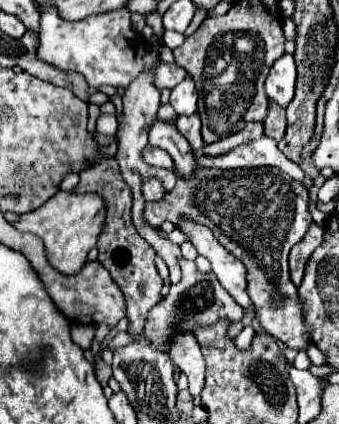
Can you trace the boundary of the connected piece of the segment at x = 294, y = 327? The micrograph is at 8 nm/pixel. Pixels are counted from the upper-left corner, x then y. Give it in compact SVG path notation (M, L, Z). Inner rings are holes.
M196 168L192 178L182 178L178 174L176 186L166 194L166 198L162 198L162 202L148 202L144 218L152 228L158 228L164 220L180 226L182 218L208 226L214 238L244 262L248 272L248 296L258 324L288 348L306 350L312 340L304 322L296 286L290 282L288 252L302 240L313 221L308 212L308 201L306 188L278 168Z

